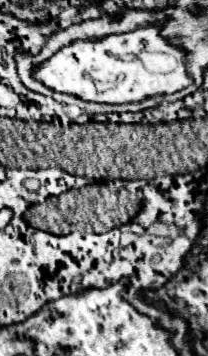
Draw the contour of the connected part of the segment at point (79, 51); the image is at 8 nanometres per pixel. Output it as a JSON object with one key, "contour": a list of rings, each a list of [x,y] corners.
{"contour":[[[148,25],[130,33],[106,35],[100,39],[78,39],[36,65],[32,77],[58,93],[76,95],[88,103],[140,103],[148,97],[176,93],[192,85],[186,69],[186,49],[162,37],[162,25]]]}

